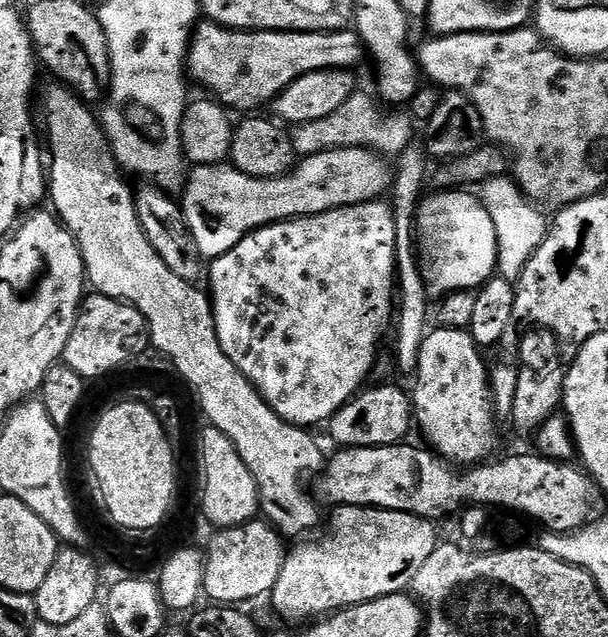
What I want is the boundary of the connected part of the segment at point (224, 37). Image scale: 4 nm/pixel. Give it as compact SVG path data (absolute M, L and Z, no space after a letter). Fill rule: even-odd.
M199 22L199 23L196 23L195 30L191 34L191 43L187 50L187 62L186 62L185 68L186 68L186 71L189 73L190 79L194 81L194 83L196 80L196 82L199 83L201 87L208 88L208 90L211 91L208 93L210 93L212 97L217 98L220 104L226 106L228 109L231 109L231 110L236 110L235 108L240 108L240 110L243 111L243 114L247 114L247 113L250 113L252 110L259 110L259 107L261 107L262 104L270 105L272 101L274 101L275 97L280 96L280 94L282 94L288 88L290 84L292 84L293 82L297 82L297 78L301 78L302 76L307 76L311 72L330 72L332 70L355 70L355 67L357 67L358 64L362 62L363 56L365 60L365 49L363 47L363 39L359 37L358 32L354 30L346 30L346 31L341 31L341 32L235 31L232 28L224 28L223 26L219 24L214 24L212 22Z

